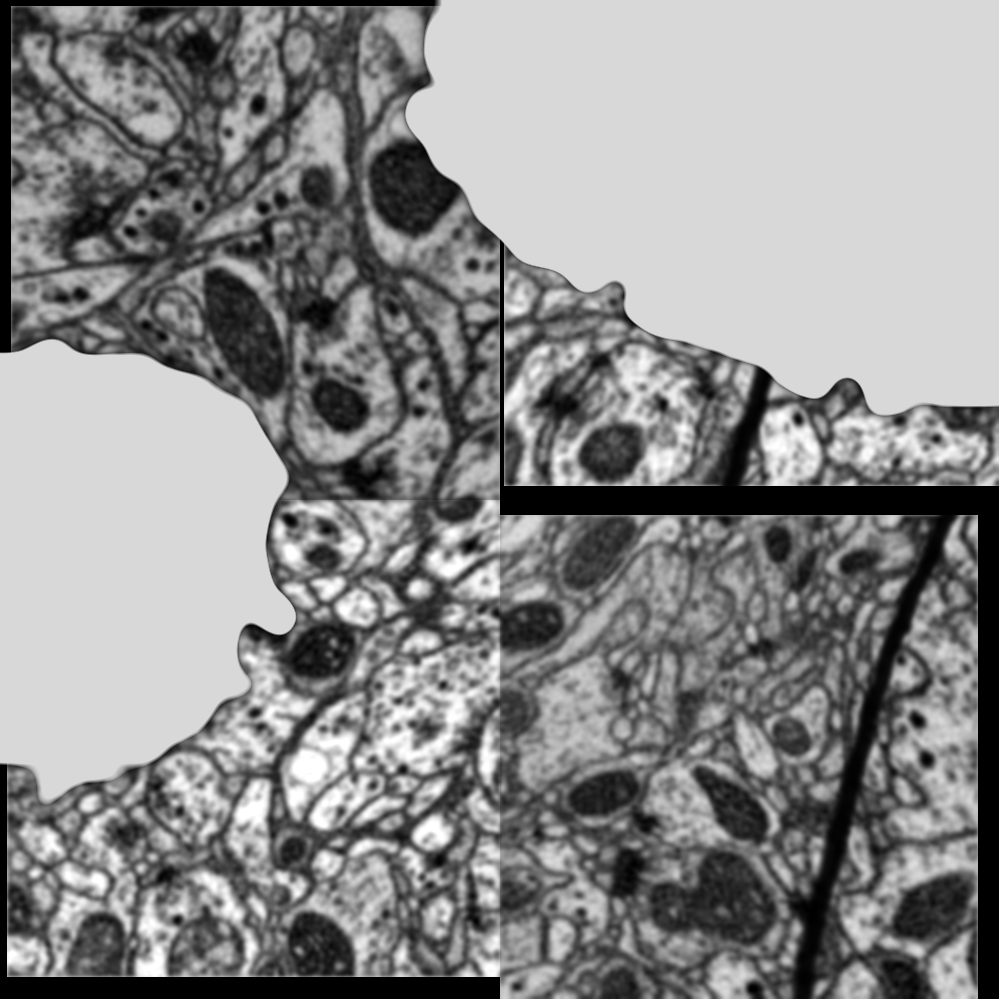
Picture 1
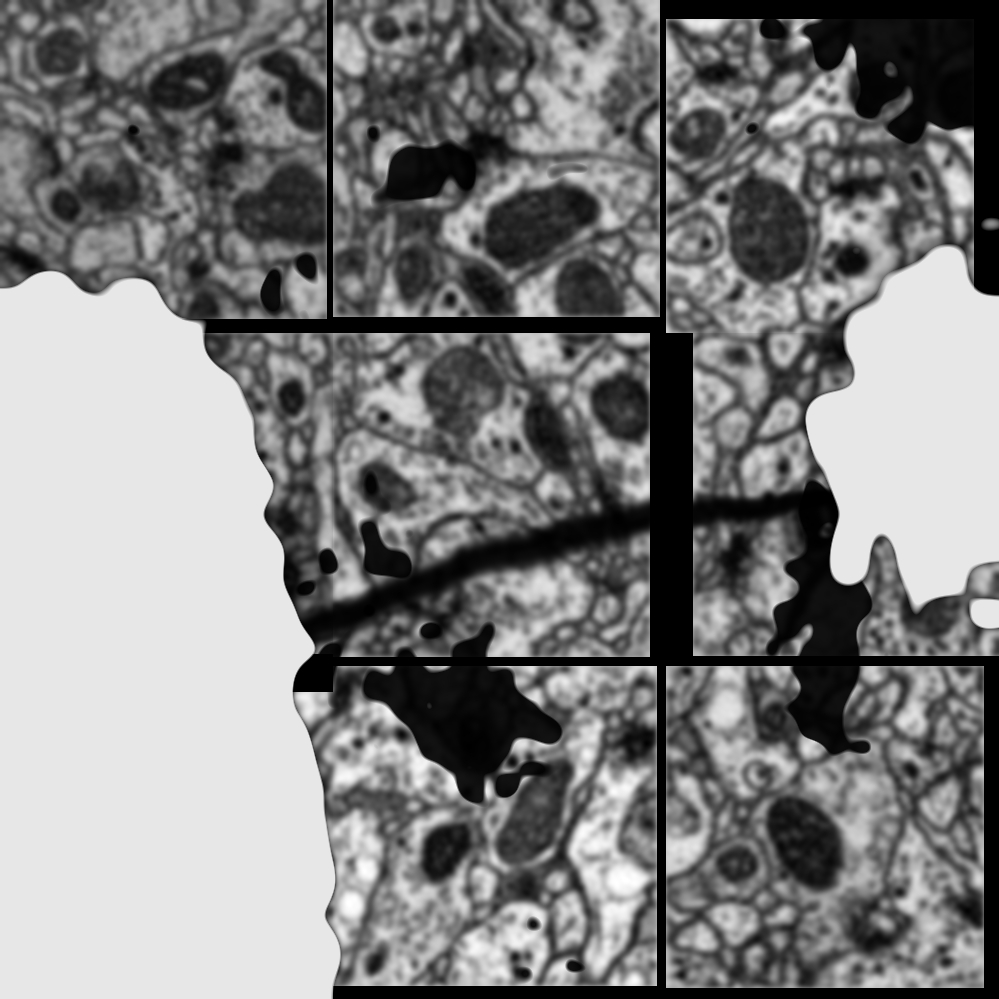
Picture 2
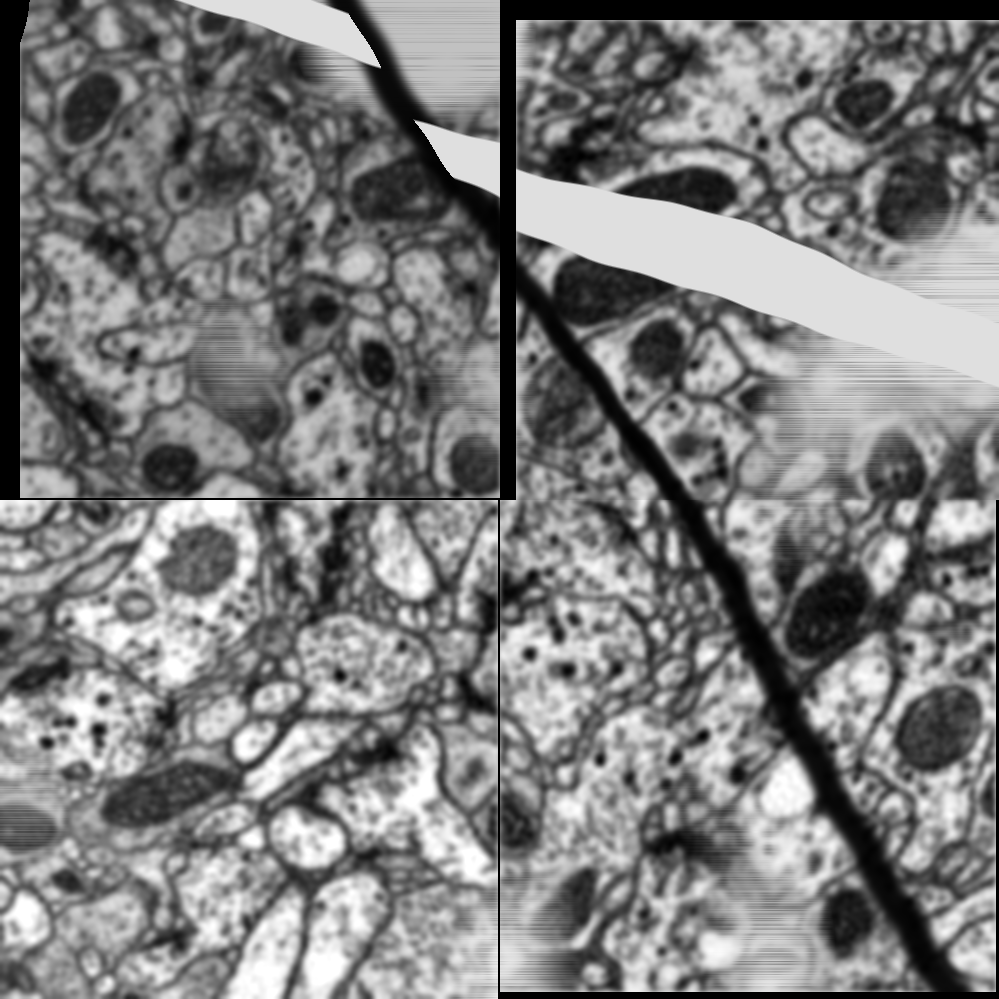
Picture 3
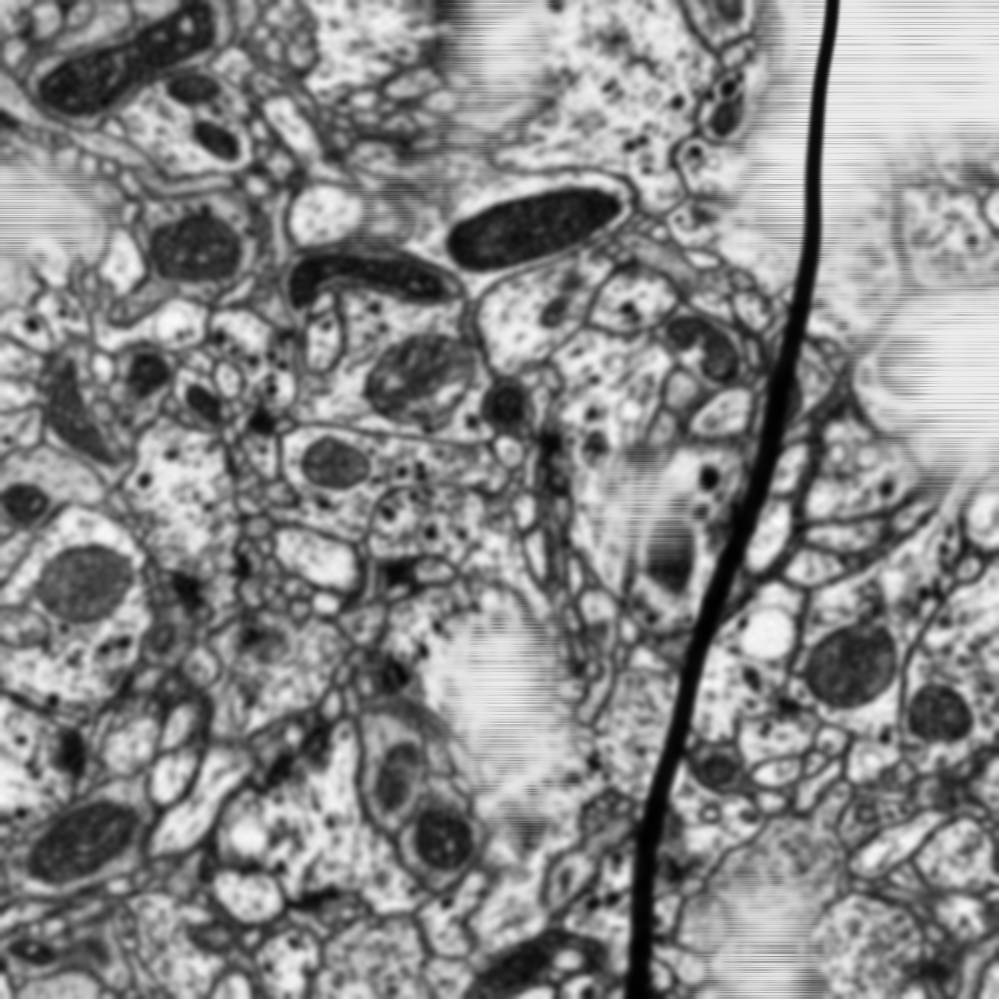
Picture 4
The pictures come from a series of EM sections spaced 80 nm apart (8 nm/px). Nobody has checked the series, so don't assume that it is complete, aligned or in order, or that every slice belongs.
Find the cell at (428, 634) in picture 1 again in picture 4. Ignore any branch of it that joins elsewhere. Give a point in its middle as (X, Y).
(807, 568)

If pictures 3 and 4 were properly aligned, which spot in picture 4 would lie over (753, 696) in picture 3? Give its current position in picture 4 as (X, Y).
(648, 720)

